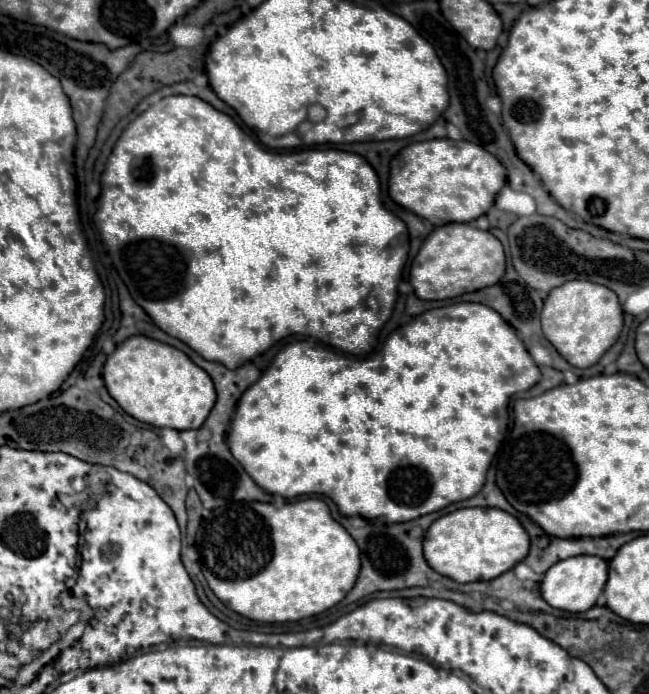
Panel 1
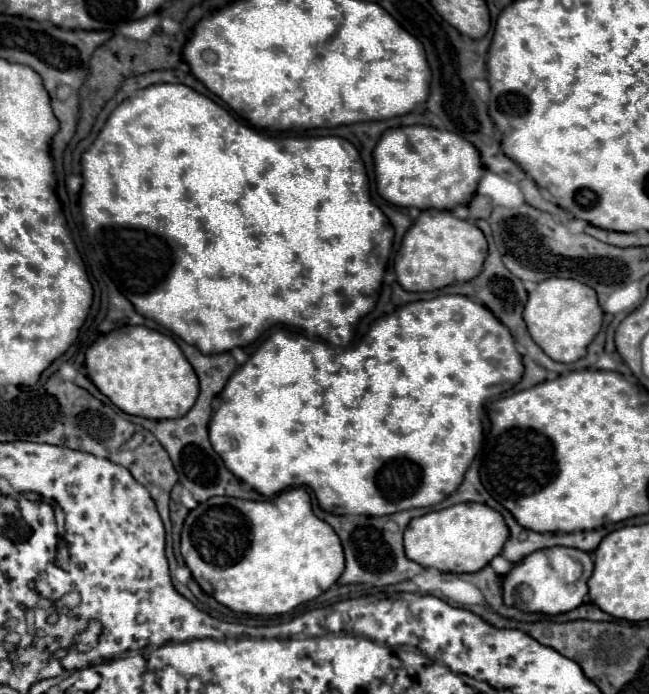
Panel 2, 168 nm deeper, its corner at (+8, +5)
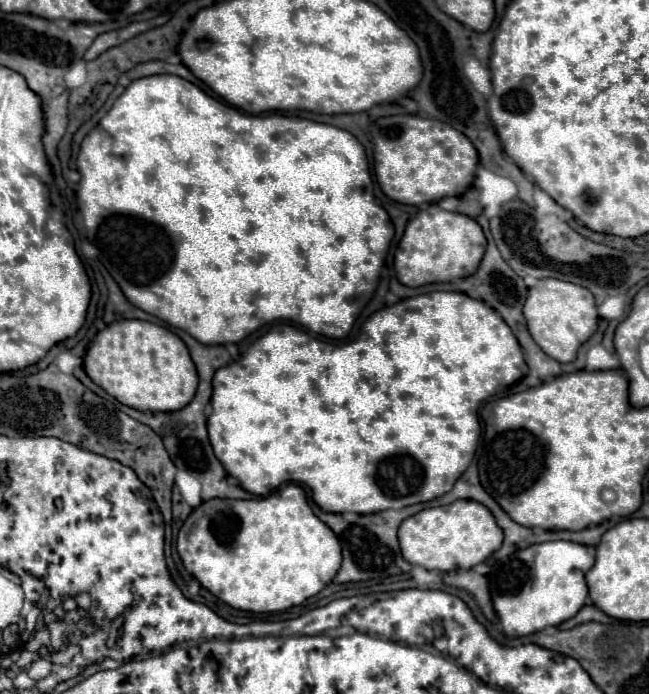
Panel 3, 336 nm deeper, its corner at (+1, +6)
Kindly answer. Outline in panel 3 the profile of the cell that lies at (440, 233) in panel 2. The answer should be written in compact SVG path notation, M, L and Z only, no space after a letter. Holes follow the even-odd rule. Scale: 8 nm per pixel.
M430 204L428 210L418 212L408 222L394 256L394 268L398 280L412 288L466 278L478 270L486 252L486 244L486 236L474 218L442 210L438 204Z

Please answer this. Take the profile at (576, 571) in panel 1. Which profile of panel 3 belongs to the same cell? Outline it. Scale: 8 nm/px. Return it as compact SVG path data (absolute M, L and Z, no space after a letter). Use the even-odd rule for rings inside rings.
M542 542L528 546L526 550L520 550L504 560L500 560L492 574L488 574L490 590L492 590L492 602L494 610L502 622L502 628L508 636L528 636L532 632L538 632L546 626L556 626L568 618L572 618L586 602L588 586L586 586L586 572L594 566L594 554L588 546L578 542Z

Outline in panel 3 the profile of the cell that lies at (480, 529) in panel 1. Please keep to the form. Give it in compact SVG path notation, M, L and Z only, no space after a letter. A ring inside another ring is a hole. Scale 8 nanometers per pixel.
M456 500L448 506L426 508L410 518L406 518L398 530L398 540L402 556L410 564L420 564L428 570L470 570L486 562L500 546L504 532L496 524L494 514L480 502Z

